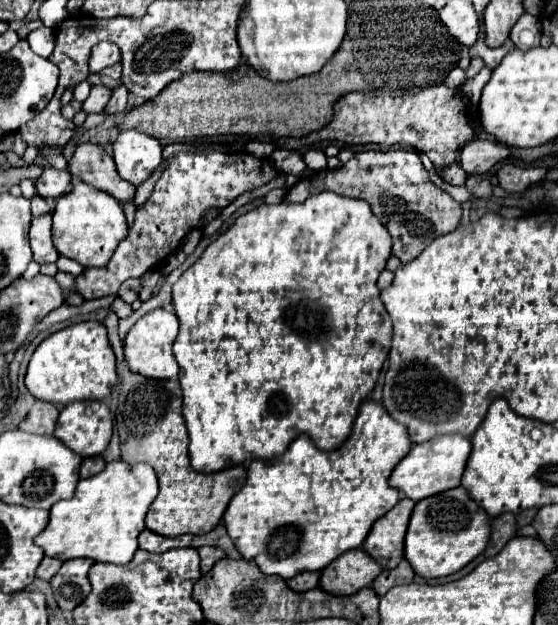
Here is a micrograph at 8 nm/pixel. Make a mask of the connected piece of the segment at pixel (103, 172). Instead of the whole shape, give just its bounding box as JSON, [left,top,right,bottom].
[69,143,135,203]

